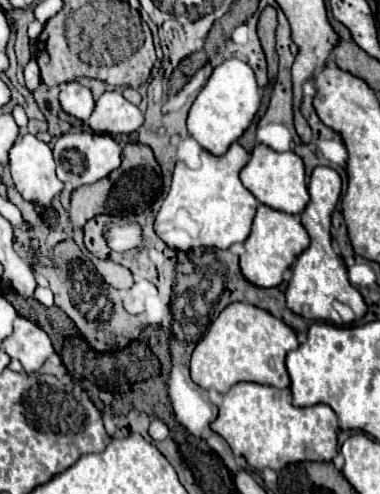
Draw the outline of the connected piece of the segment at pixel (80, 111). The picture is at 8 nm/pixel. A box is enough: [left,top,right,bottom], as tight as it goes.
[59,83,95,121]

